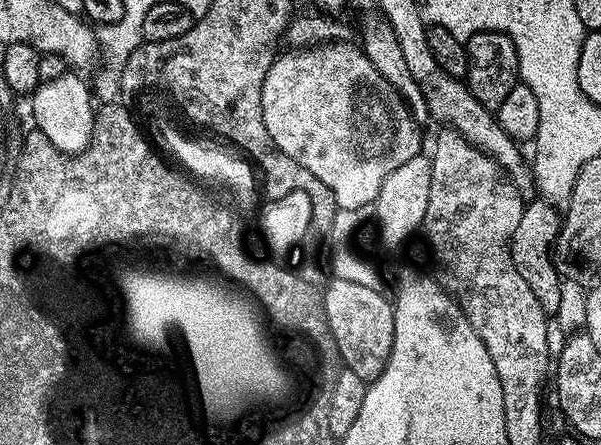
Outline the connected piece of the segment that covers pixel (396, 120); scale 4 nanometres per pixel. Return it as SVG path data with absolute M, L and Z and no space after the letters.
M348 40L326 41L324 45L297 47L289 51L293 53L282 52L274 60L273 66L267 71L267 79L263 79L263 87L261 88L263 123L267 127L267 135L271 135L273 146L279 151L283 151L283 155L295 159L295 163L299 163L299 167L307 167L307 171L311 171L311 175L315 175L315 179L327 183L327 187L335 195L335 203L338 209L355 209L362 208L365 205L373 205L387 175L413 156L420 154L423 149L421 147L421 133L417 130L416 123L413 122L414 114L409 106L405 104L400 92L389 85L383 75L379 75L375 63L371 63L371 59L360 44L349 44Z

